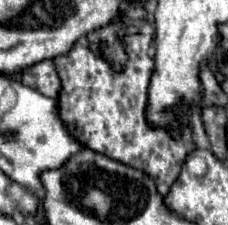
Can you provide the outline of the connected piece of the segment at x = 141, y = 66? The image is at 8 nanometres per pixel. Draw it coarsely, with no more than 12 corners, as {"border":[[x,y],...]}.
{"border":[[152,36],[120,74],[76,42],[54,58],[64,124],[82,146],[168,194],[194,150],[146,122]]}

